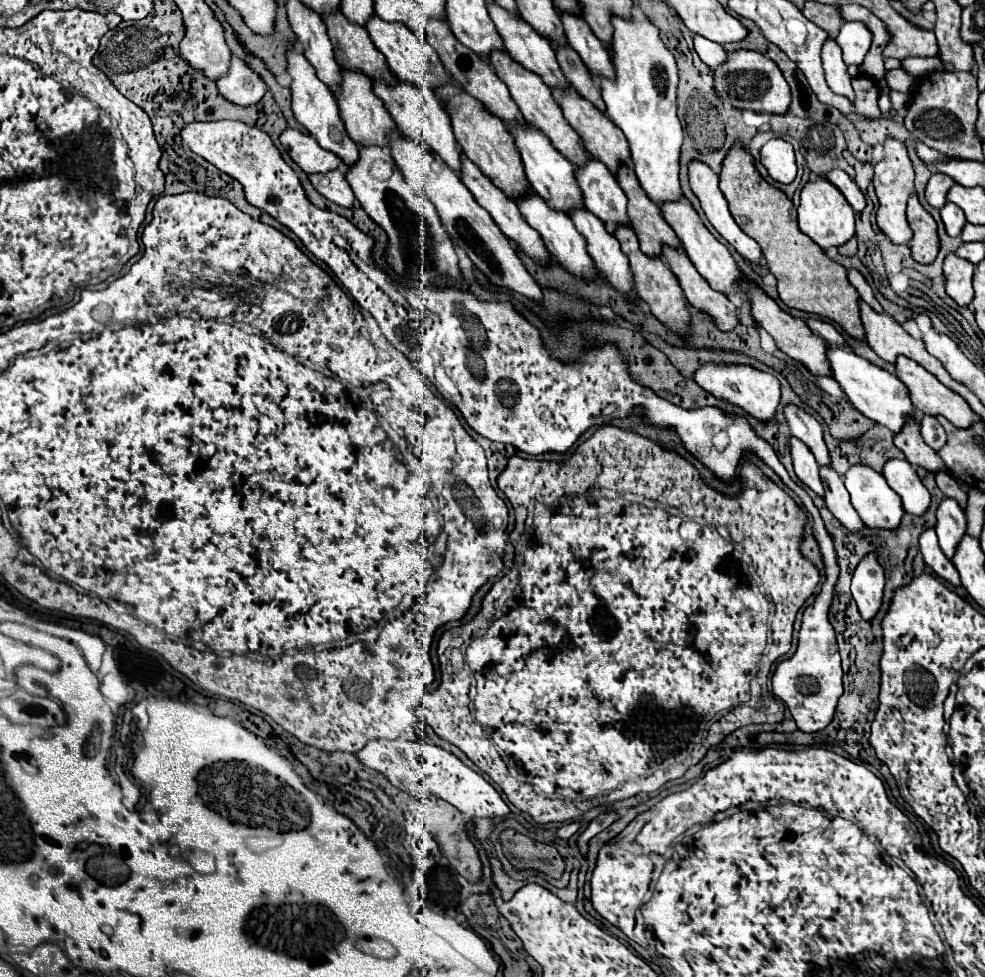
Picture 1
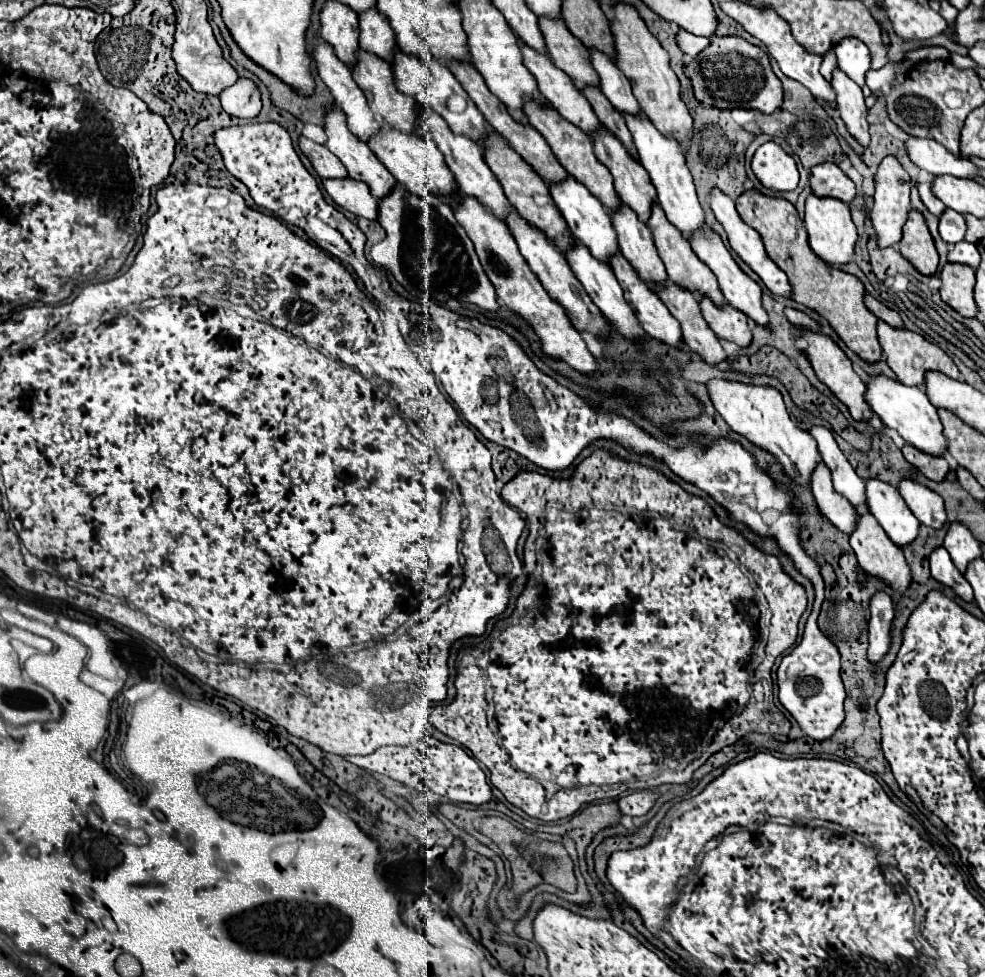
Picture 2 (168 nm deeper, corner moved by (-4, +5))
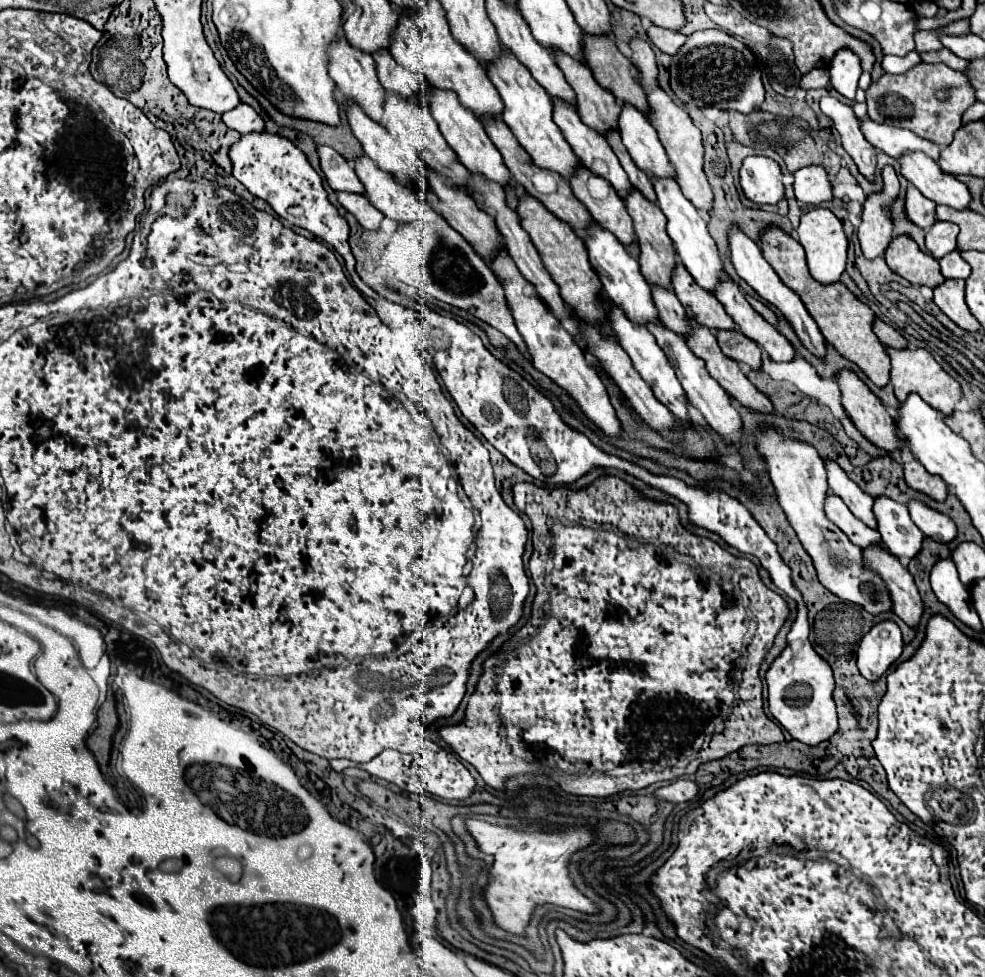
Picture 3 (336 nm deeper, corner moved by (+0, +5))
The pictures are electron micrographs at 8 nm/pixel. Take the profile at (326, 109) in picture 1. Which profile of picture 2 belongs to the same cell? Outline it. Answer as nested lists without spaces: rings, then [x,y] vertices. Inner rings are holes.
[[[333,106],[329,112],[327,112],[327,122],[325,122],[325,132],[329,136],[327,140],[327,148],[331,152],[335,152],[335,156],[345,164],[347,172],[351,178],[357,178],[361,182],[365,182],[369,188],[371,188],[371,194],[373,198],[383,198],[383,194],[387,194],[387,190],[391,190],[391,186],[395,186],[395,176],[379,162],[379,158],[369,150],[367,144],[363,144],[349,128],[347,128],[347,122],[345,122],[345,116],[343,112],[337,110],[337,106]]]

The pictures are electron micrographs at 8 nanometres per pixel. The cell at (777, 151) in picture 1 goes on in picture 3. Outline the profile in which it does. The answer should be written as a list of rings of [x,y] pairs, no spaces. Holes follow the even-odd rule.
[[[747,156],[741,166],[741,188],[757,204],[777,204],[785,196],[781,166],[767,156]]]

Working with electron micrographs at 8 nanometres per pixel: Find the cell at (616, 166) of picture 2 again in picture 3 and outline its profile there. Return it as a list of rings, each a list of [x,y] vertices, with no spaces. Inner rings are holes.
[[[631,188],[631,192],[623,198],[623,202],[625,202],[629,216],[633,218],[635,236],[639,240],[641,274],[645,276],[647,282],[659,282],[659,286],[671,286],[671,274],[675,268],[675,250],[673,250],[673,242],[665,230],[665,226],[667,226],[665,214],[661,212],[661,208],[655,202],[649,202],[647,198],[643,198],[643,194],[637,188]]]

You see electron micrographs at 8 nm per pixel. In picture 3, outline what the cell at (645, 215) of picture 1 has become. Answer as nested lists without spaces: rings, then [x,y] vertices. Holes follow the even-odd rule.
[[[677,258],[675,272],[671,276],[673,290],[677,298],[683,302],[689,316],[699,320],[703,326],[711,330],[733,330],[735,322],[731,316],[723,310],[723,304],[705,288],[697,286],[697,282],[691,278],[683,262]]]

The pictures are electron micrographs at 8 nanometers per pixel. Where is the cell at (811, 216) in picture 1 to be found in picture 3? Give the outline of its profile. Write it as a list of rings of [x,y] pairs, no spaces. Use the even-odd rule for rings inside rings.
[[[813,208],[801,216],[801,224],[797,232],[799,232],[799,242],[807,254],[807,266],[811,276],[823,284],[837,282],[847,266],[847,248],[849,248],[843,222],[827,208]]]

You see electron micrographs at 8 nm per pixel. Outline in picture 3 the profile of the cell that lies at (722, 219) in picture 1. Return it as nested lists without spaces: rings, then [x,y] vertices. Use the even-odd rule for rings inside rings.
[[[731,226],[731,228],[729,228],[729,248],[731,248],[731,260],[733,260],[733,266],[735,266],[737,274],[739,274],[763,300],[767,300],[769,304],[777,306],[777,308],[785,314],[785,318],[787,318],[787,320],[791,322],[791,326],[795,328],[799,340],[801,340],[815,356],[823,356],[823,354],[825,354],[825,338],[823,338],[823,334],[819,332],[819,328],[817,328],[815,320],[811,318],[811,314],[805,310],[801,298],[799,298],[791,288],[787,288],[787,286],[781,282],[781,278],[777,276],[777,272],[775,272],[775,270],[767,264],[767,260],[761,256],[759,246],[757,246],[747,234],[743,234],[743,232],[739,230],[739,226]]]

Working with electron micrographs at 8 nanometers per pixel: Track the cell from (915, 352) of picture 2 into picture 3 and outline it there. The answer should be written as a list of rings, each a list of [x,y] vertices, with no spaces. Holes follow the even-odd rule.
[[[885,346],[889,358],[891,358],[891,384],[895,388],[895,396],[903,402],[903,398],[909,394],[909,392],[919,392],[921,398],[931,404],[935,410],[943,412],[943,414],[951,414],[955,410],[955,404],[961,400],[961,386],[959,382],[949,376],[933,358],[931,352],[927,352],[925,348],[903,348],[903,350],[897,350],[897,348],[889,348]]]

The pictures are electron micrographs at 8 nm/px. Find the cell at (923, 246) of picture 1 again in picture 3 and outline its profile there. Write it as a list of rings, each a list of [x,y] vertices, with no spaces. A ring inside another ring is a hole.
[[[907,234],[891,240],[885,252],[885,262],[895,274],[909,280],[911,284],[925,284],[935,288],[939,286],[939,282],[945,280],[939,270],[939,262],[925,254]]]

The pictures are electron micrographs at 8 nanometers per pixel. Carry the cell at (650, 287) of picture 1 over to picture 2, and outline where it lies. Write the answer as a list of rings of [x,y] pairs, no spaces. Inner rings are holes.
[[[669,284],[667,288],[659,290],[659,298],[669,308],[669,312],[679,320],[685,344],[693,352],[697,352],[703,362],[717,366],[727,360],[727,354],[721,348],[719,338],[707,326],[707,322],[701,314],[699,302],[691,292],[683,290],[675,284]]]

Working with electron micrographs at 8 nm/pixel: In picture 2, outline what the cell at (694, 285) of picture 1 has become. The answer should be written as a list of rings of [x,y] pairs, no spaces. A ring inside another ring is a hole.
[[[701,298],[699,304],[701,304],[701,312],[703,312],[707,324],[711,326],[711,330],[719,338],[729,340],[729,342],[735,342],[741,348],[747,348],[751,344],[751,338],[753,336],[751,336],[749,324],[747,324],[749,318],[743,312],[731,308],[729,304],[725,304],[723,308],[717,308],[707,298]]]

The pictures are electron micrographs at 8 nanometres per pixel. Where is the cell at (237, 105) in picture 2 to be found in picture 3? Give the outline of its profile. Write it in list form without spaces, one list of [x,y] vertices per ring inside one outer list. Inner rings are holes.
[[[239,102],[233,110],[225,112],[223,122],[241,134],[247,134],[253,130],[257,130],[257,132],[263,130],[263,118],[245,102]]]

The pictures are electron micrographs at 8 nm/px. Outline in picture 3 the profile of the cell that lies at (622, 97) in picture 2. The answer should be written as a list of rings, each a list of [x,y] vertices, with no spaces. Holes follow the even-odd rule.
[[[629,102],[619,104],[621,104],[621,114],[617,120],[619,132],[635,164],[643,168],[643,172],[647,174],[675,176],[675,172],[671,170],[671,162],[667,162],[667,154],[649,118]]]

